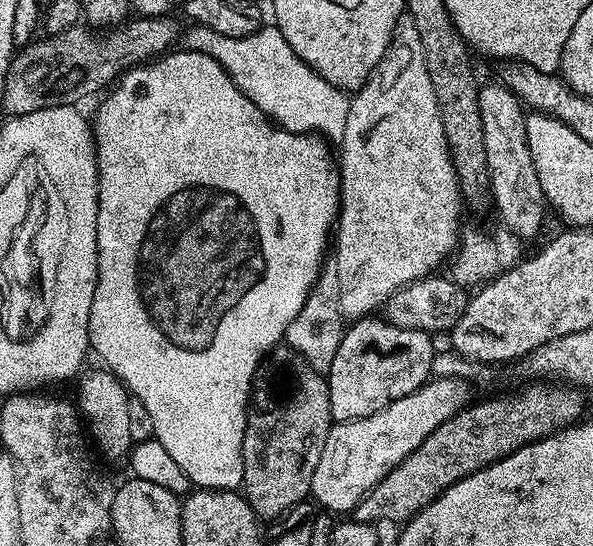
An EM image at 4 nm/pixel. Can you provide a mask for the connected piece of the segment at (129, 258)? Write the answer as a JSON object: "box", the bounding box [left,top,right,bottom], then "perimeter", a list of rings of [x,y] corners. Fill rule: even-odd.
{"box":[89,51,339,490],"perimeter":[[[186,51],[187,53],[168,52],[160,56],[157,63],[144,63],[134,66],[133,71],[122,74],[110,86],[111,94],[99,105],[99,110],[95,113],[95,125],[93,121],[93,148],[95,150],[95,168],[99,171],[99,210],[97,211],[97,291],[93,295],[93,307],[89,311],[89,339],[91,349],[100,357],[102,364],[110,372],[122,381],[128,394],[132,398],[140,400],[149,411],[149,419],[153,421],[154,439],[159,441],[165,451],[169,451],[169,456],[177,463],[181,471],[187,476],[192,486],[201,489],[234,489],[238,490],[243,484],[243,436],[247,430],[247,415],[249,412],[249,394],[252,392],[251,380],[255,377],[255,371],[259,367],[260,361],[267,356],[269,350],[274,349],[287,336],[287,328],[291,321],[297,317],[306,302],[306,297],[314,287],[323,265],[323,251],[328,250],[329,238],[333,233],[333,226],[336,224],[339,215],[339,170],[336,158],[327,150],[328,142],[318,135],[308,135],[306,133],[291,133],[288,129],[276,127],[262,113],[247,96],[243,90],[233,83],[233,79],[223,70],[221,65],[204,53]]]}

